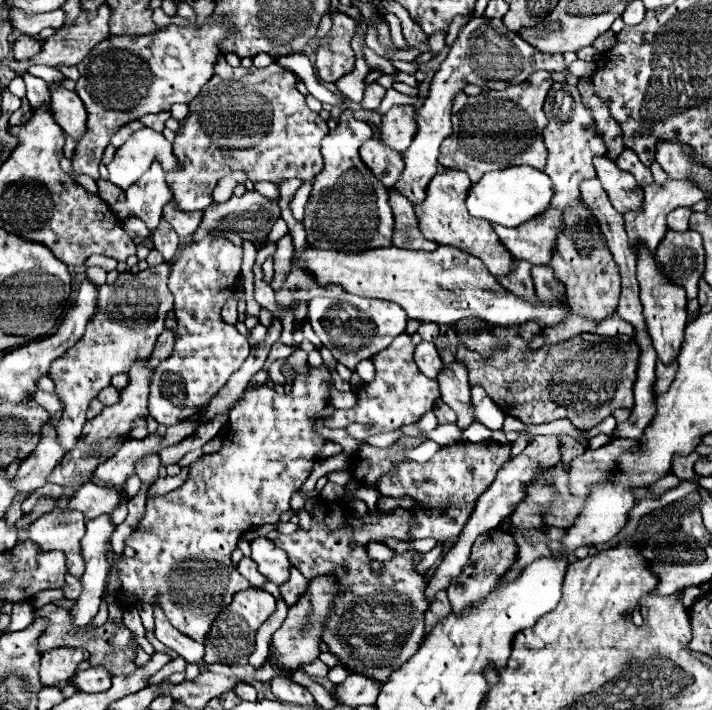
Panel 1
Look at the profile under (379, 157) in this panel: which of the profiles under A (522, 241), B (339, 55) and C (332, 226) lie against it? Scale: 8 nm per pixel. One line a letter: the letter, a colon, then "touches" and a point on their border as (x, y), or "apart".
A: apart
B: apart
C: touches (368, 167)

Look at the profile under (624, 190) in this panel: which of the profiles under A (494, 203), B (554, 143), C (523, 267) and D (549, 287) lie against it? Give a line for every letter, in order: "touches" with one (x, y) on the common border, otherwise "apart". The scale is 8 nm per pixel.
A: apart
B: touches (593, 163)
C: apart
D: apart

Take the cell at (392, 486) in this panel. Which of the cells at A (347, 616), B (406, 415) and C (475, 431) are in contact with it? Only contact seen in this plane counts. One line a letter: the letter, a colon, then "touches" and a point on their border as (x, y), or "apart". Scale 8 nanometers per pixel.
A: touches (407, 526)
B: apart
C: touches (477, 442)

